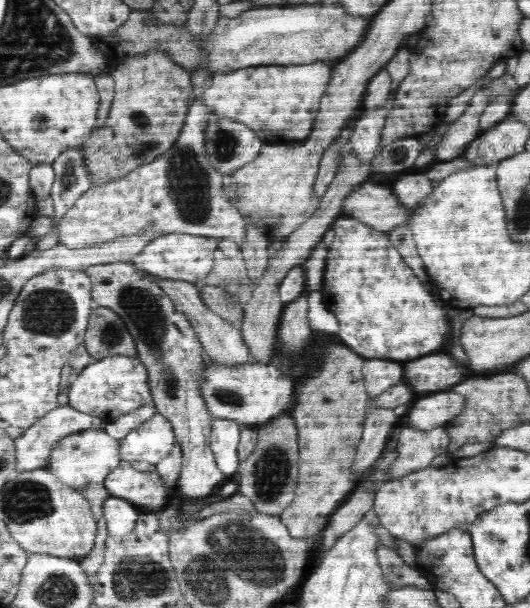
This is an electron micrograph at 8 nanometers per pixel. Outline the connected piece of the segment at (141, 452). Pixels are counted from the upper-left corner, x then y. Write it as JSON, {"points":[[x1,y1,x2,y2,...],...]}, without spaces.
{"points":[[156,412,120,440,120,457,128,463,149,462,156,465,171,454,175,443,173,425]]}

